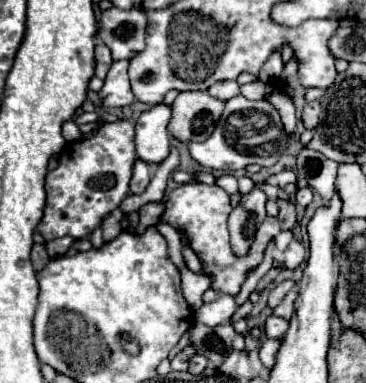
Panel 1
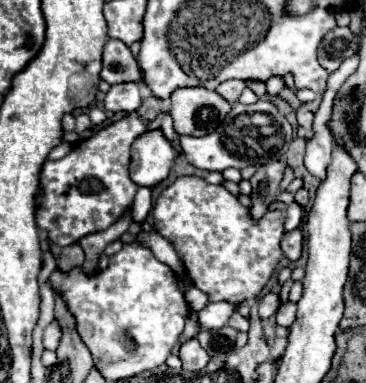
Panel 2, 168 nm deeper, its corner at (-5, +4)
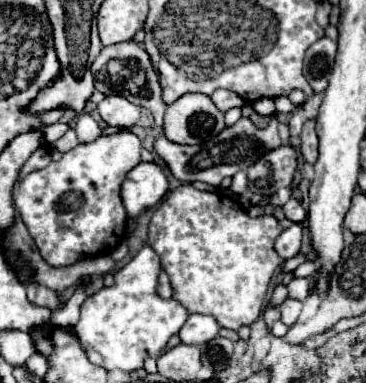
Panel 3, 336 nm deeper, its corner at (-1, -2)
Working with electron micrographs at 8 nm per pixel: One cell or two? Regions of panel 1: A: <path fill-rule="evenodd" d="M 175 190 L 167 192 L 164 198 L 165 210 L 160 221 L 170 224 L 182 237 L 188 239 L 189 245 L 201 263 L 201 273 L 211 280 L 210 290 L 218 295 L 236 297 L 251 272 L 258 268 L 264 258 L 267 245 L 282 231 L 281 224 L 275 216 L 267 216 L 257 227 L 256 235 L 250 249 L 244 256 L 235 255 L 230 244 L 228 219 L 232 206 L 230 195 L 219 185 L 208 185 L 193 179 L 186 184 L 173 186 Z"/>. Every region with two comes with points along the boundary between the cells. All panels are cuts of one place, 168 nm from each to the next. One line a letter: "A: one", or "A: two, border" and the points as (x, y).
A: one

